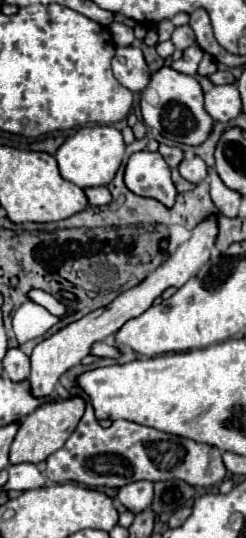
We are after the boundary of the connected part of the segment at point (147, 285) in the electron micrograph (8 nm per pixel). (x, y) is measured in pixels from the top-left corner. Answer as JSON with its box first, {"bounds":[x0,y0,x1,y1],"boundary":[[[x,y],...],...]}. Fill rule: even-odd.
{"bounds":[30,219,216,399],"boundary":[[[204,219],[204,223],[198,223],[192,229],[192,237],[178,245],[178,249],[174,253],[168,255],[168,259],[156,269],[152,271],[144,283],[138,283],[136,287],[120,293],[112,303],[108,303],[106,307],[100,307],[92,313],[88,313],[86,317],[70,323],[68,327],[64,327],[62,331],[54,333],[52,337],[40,341],[32,355],[30,355],[30,363],[32,363],[32,375],[30,375],[30,391],[32,395],[36,395],[38,399],[42,397],[50,397],[54,393],[54,385],[58,383],[58,379],[70,369],[76,367],[90,351],[90,345],[94,341],[106,339],[108,335],[114,335],[128,319],[136,319],[140,317],[148,307],[152,307],[154,299],[160,297],[168,287],[182,287],[192,275],[196,275],[196,271],[200,271],[202,265],[208,263],[210,259],[210,251],[216,245],[216,219]]]}

